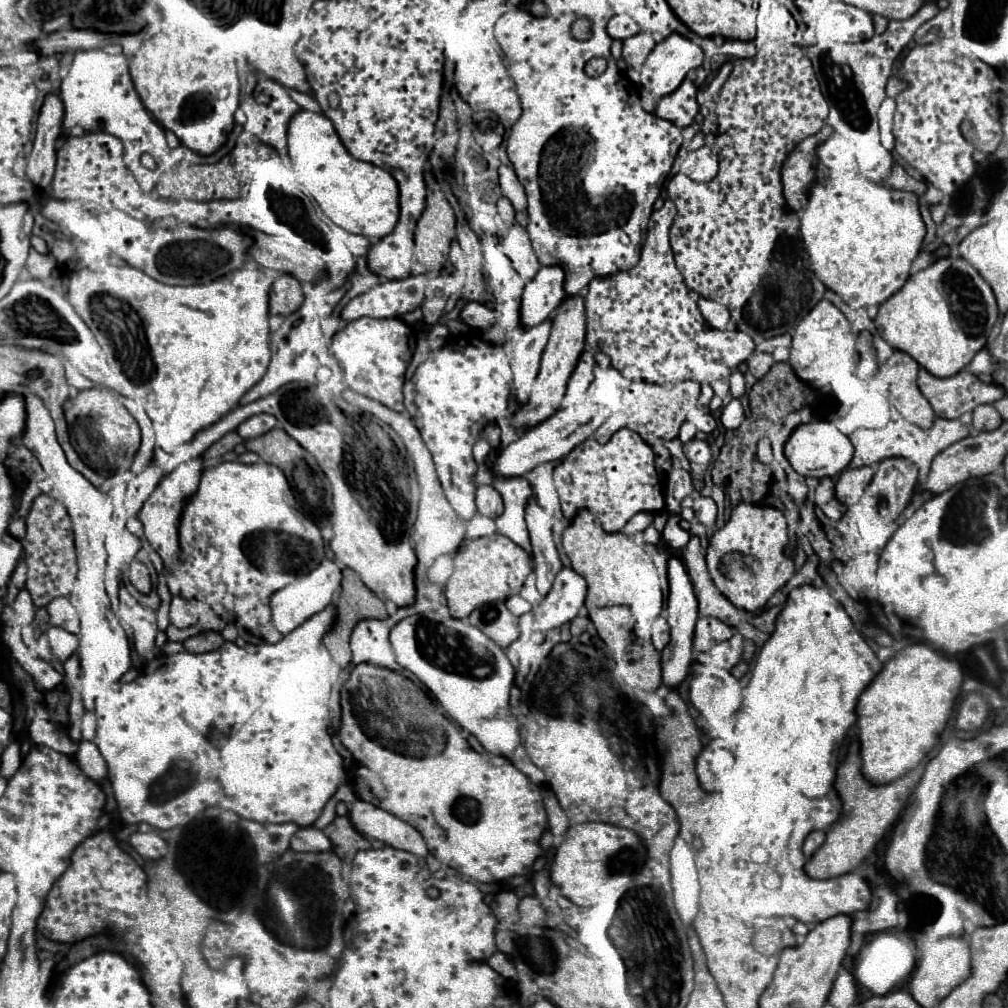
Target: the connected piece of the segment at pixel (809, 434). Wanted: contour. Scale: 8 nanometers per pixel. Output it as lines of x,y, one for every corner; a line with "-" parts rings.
809,421
805,425
799,425
789,441
785,443
785,457
789,459
791,467
805,477
837,477
851,461
853,457
853,445
847,435
843,435
833,423
829,421

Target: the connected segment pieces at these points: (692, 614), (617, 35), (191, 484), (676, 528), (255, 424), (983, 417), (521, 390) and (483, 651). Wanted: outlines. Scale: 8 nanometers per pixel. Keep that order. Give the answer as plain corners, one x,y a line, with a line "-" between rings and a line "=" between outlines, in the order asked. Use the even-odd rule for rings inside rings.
679,557
669,559
669,597
667,597
667,623
671,627
671,641
661,651
661,667
663,667
663,685
665,687
679,687
681,681
689,675
689,667
695,659
693,651
693,635
695,635
695,623
699,619
697,609
697,597
693,593
691,579
685,571
685,565
=
615,15
611,17
609,25
607,25
607,33
611,39
627,39
631,35
637,35
641,31
641,27
637,27
637,23
629,17
629,15
=
201,457
191,459
189,463
181,463
175,471
167,473
153,495
145,501
145,505
139,511
139,519
145,527
145,539
151,543
151,547
161,555
165,569
177,567
179,563
179,541
177,541
177,523
181,517
181,511
185,507
185,501
197,491
199,487
199,477
201,477
=
669,515
669,521
667,521
667,525
665,525
665,529
663,529
663,541
669,545
669,547
673,547
673,549
683,549
687,543
689,543
689,539
691,539
691,533
689,531
685,531
685,529
681,529
681,525
679,525
679,515
=
259,413
259,415
253,415
249,417
247,421
243,421
239,427
237,427
237,433
243,437
243,439
251,439
251,437
259,437
263,433
267,433
269,429
273,429
277,425
277,419
273,415
267,415
267,413
=
981,405
973,411
973,425
977,431
993,431
1003,423
1001,415
993,405
=
547,321
539,323
537,327
525,329
513,351
513,389
519,403
525,403
529,399
531,387
539,373
541,353
549,339
549,327
543,325
547,325
=
425,615
401,619
391,629
397,663
425,683
445,711
495,755
509,757
519,743
519,721
509,711
509,691
515,679
513,665
503,649
467,619
433,621

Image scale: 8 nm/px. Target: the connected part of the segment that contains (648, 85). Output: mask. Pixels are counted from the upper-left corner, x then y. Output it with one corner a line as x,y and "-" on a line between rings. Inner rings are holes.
669,35
653,47
641,67
643,89
663,97
673,93
691,69
701,67
703,51
683,35

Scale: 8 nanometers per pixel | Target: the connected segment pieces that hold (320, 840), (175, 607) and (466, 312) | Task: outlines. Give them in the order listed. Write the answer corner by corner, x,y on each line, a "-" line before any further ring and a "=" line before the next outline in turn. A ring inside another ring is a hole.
301,827
293,839
291,839
291,849
293,851
311,851
311,853
319,853
319,851
329,851
329,837
317,829
317,827
=
173,597
173,601
171,601
171,623
175,627
189,627
195,623
195,617
187,609
187,599
=
469,301
463,311
461,311
461,319
469,325
469,327
477,327
477,329
487,329
497,321
497,311
477,303
477,301

